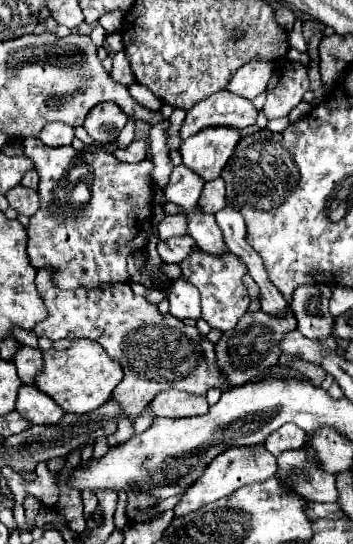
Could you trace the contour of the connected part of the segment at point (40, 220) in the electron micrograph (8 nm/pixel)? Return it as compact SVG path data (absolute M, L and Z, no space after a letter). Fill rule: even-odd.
M28 138L22 144L24 144L24 154L34 162L34 166L36 166L36 170L40 174L40 186L38 186L38 192L40 192L40 210L30 218L30 224L26 228L26 232L28 232L28 258L30 258L30 264L34 268L52 266L58 272L56 274L56 284L58 284L58 288L64 288L64 290L74 290L78 286L96 288L100 284L126 282L128 280L128 270L126 270L126 258L128 258L128 254L142 252L146 248L150 232L152 232L152 188L154 188L154 182L152 182L152 162L144 160L144 162L138 162L138 164L124 164L124 162L118 162L112 154L102 152L102 150L96 150L96 152L92 152L92 150L76 152L72 146L50 148L40 138Z

